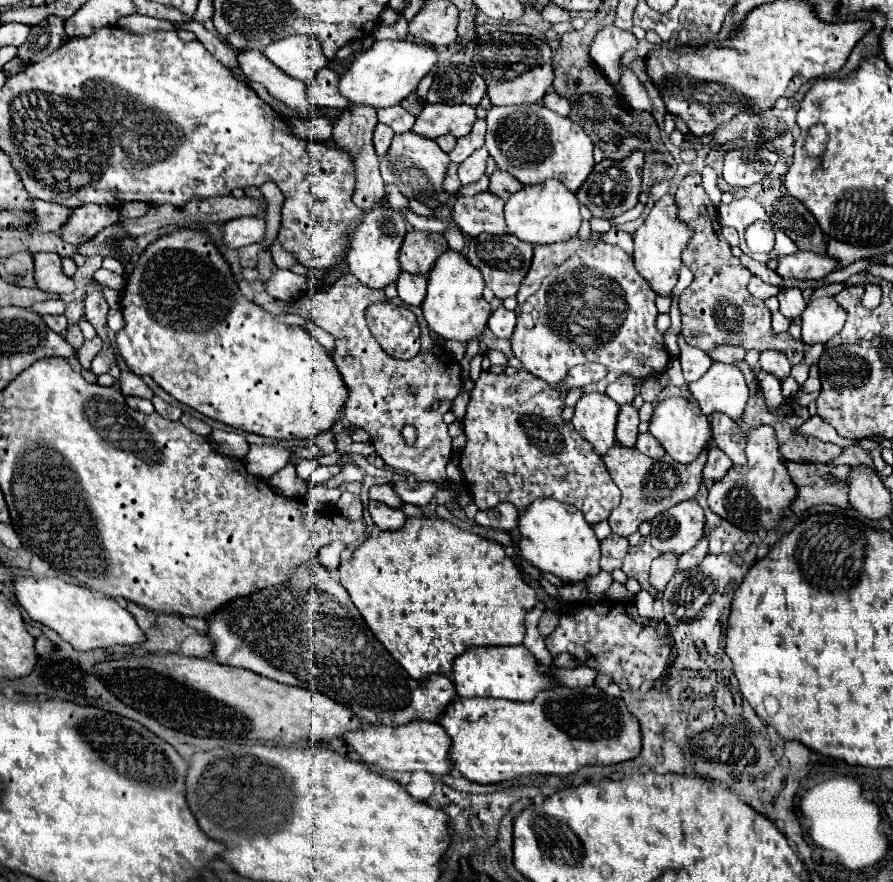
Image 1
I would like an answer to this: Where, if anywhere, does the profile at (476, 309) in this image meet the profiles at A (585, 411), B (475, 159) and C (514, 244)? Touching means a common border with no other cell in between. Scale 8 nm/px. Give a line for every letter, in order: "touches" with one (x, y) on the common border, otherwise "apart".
A: apart
B: apart
C: touches (476, 267)

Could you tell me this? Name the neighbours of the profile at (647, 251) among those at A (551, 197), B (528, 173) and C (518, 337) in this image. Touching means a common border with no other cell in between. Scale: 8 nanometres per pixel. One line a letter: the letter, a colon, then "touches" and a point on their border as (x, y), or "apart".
A: apart
B: apart
C: touches (642, 276)

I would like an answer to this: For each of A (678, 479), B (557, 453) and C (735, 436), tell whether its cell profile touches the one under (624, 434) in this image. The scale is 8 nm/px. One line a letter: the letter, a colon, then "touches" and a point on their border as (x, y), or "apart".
A: touches (624, 445)
B: apart
C: apart

